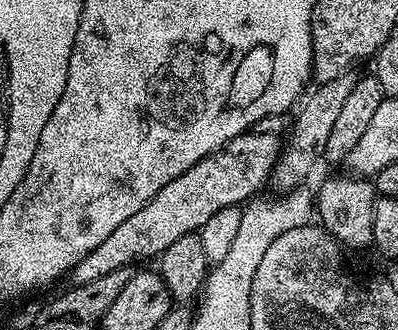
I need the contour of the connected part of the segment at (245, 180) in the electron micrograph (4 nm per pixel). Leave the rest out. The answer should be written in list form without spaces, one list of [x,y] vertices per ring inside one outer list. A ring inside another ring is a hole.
[[[249,130],[243,136],[226,142],[217,152],[211,152],[206,158],[194,162],[186,174],[178,174],[174,182],[166,182],[138,214],[126,218],[122,226],[86,256],[70,273],[72,284],[94,282],[102,274],[110,274],[110,270],[136,266],[139,260],[158,258],[178,238],[199,233],[200,228],[218,210],[234,208],[253,199],[263,184],[269,183],[274,166],[282,151],[282,140],[274,133],[256,133]]]

